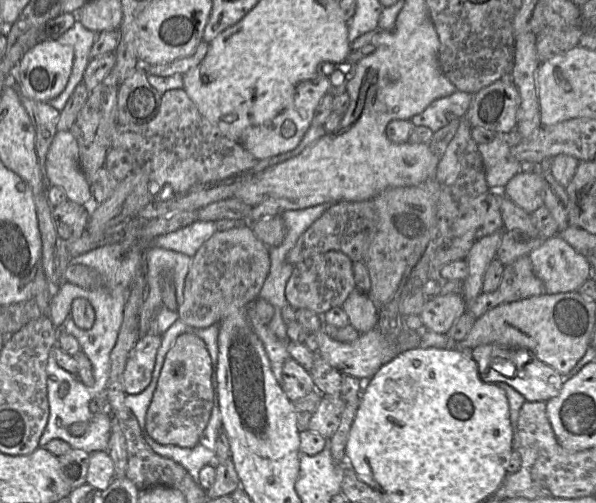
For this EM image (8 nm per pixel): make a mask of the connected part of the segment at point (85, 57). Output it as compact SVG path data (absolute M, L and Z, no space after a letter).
M76 20L71 28L56 39L59 43L70 45L74 49L74 63L69 80L64 90L49 102L52 107L60 112L65 107L75 87L83 80L85 69L91 60L90 51L97 34L88 30L80 21Z

